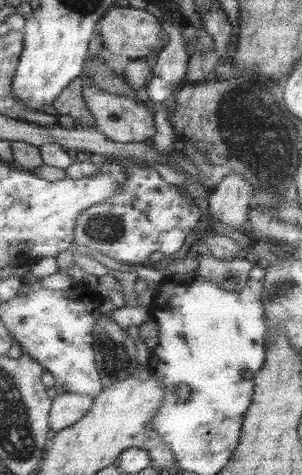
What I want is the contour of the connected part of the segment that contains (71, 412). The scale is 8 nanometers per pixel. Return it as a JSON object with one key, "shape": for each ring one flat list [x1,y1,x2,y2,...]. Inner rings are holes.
{"shape":[[67,392,57,395,52,400,51,411,49,413,48,427,50,430,57,433,74,425,87,413,87,410,93,404,93,399]]}

